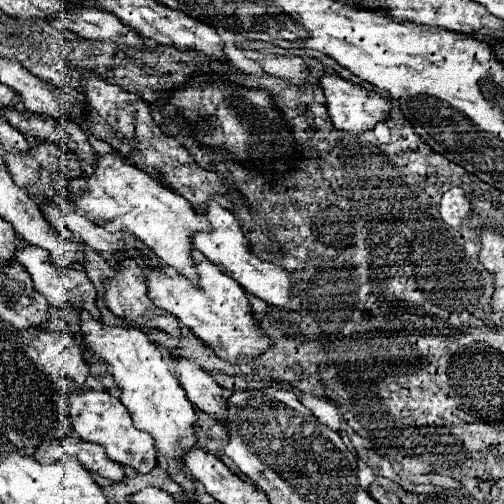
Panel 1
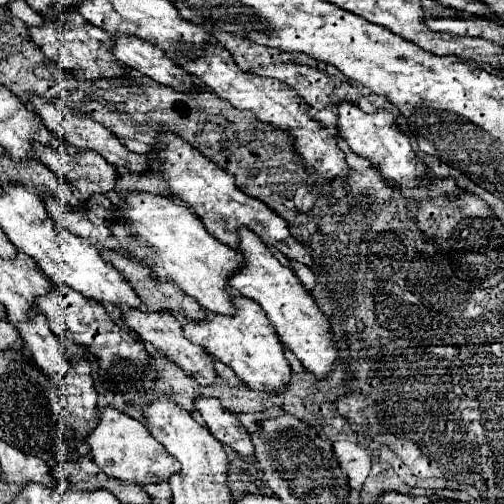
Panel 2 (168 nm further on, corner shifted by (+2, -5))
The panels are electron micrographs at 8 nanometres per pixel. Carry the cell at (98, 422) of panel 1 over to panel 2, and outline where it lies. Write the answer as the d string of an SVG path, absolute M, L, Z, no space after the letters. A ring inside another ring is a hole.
M113 407L103 409L99 425L89 435L89 447L93 461L113 479L121 483L161 483L167 481L173 473L181 471L181 465L177 465L175 457L169 457L169 453L163 449L163 445L149 433L149 429L139 423L137 419L129 417L127 413L121 413Z

